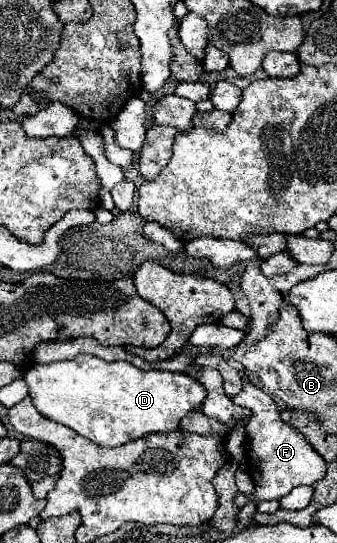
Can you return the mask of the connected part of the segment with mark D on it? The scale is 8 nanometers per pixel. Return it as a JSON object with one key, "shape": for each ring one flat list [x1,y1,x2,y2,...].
{"shape":[[77,355,71,361,49,365,35,363,25,371,23,379,41,415,71,427,101,447,119,447,149,433,177,431,179,421,207,397,205,387,185,373,141,371,131,363,107,363,93,355]]}

